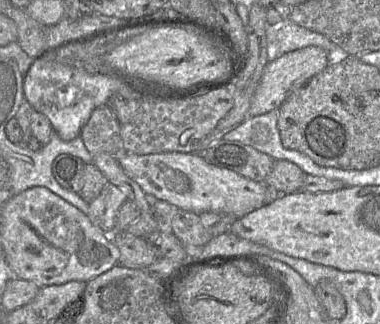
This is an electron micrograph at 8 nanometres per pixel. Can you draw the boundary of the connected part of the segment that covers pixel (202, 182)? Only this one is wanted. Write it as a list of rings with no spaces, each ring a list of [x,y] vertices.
[[[121,151],[116,158],[126,175],[138,183],[151,199],[166,201],[185,211],[194,213],[223,212],[241,218],[264,206],[264,182],[256,182],[232,170],[214,166],[208,163],[201,154],[165,152],[137,155]]]

